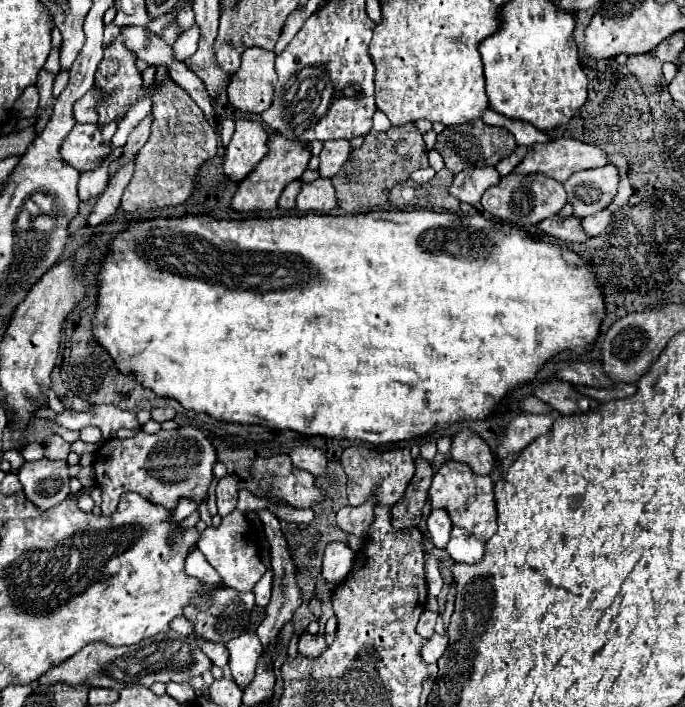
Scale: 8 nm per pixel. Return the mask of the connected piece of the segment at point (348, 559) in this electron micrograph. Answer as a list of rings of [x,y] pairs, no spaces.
[[[332,542],[324,550],[324,562],[322,562],[322,578],[326,582],[340,582],[354,564],[356,552],[352,552],[346,542]]]

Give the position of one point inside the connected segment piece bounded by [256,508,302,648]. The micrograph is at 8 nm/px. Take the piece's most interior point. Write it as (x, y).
(286, 598)

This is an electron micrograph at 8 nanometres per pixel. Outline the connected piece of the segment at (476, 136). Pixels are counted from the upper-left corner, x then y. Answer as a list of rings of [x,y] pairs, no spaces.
[[[474,120],[470,124],[462,124],[462,126],[448,126],[438,136],[438,142],[436,142],[436,150],[444,156],[446,168],[450,168],[456,174],[466,168],[496,166],[500,160],[510,156],[510,152],[514,152],[514,148],[516,148],[516,140],[506,128],[494,128],[494,126],[484,124],[482,120]]]

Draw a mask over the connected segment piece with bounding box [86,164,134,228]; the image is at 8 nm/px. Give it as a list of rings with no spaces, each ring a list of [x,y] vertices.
[[[126,164],[120,172],[116,172],[116,176],[112,178],[112,182],[108,184],[106,192],[98,198],[98,202],[94,204],[88,220],[86,220],[86,226],[94,228],[98,224],[102,224],[108,216],[112,216],[118,208],[120,208],[120,198],[122,198],[122,192],[124,188],[128,186],[130,178],[134,174],[134,164]]]

